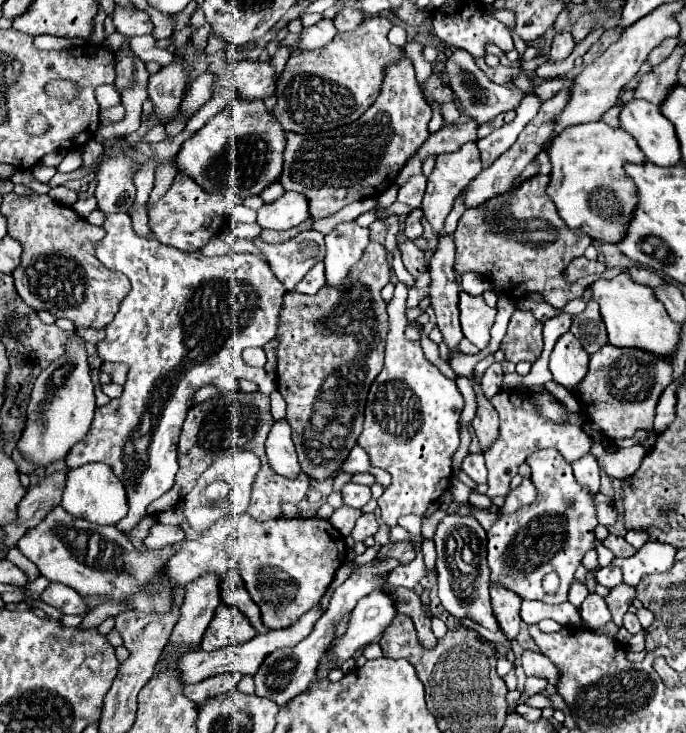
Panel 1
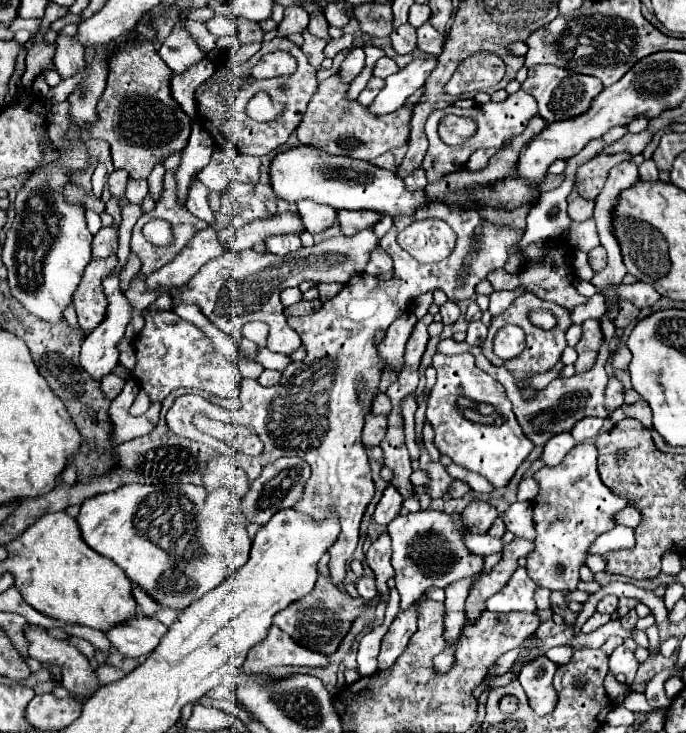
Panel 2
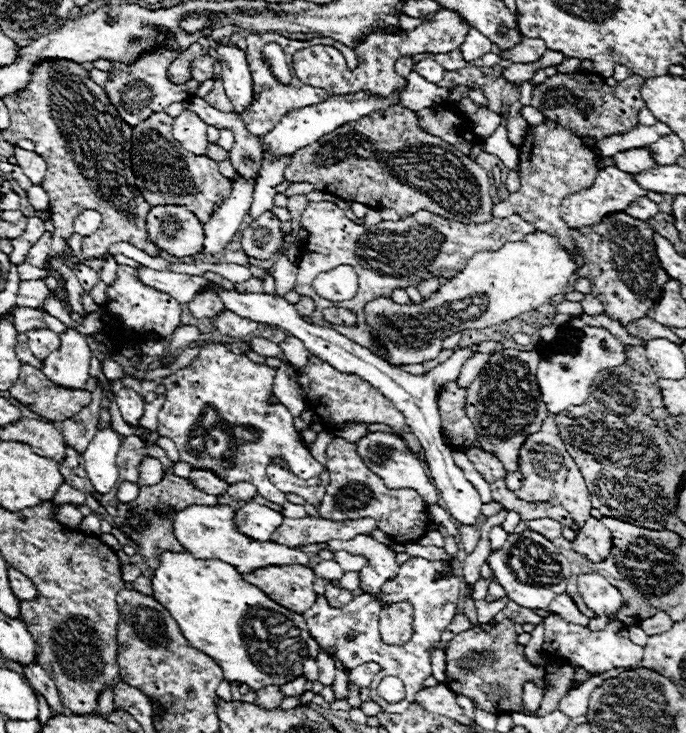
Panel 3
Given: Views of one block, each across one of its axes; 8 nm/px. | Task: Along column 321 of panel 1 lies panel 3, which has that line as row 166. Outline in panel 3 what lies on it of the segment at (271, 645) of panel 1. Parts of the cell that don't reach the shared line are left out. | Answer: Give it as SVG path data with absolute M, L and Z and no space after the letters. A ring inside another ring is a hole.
M606 166L602 168L602 172L596 176L594 186L588 190L580 190L576 194L566 196L566 200L560 206L560 216L562 220L570 226L570 228L578 228L578 226L590 226L602 220L602 216L606 216L608 212L620 212L626 210L628 204L632 204L636 198L646 196L648 190L640 188L634 180L634 176L630 172L622 172L616 166Z

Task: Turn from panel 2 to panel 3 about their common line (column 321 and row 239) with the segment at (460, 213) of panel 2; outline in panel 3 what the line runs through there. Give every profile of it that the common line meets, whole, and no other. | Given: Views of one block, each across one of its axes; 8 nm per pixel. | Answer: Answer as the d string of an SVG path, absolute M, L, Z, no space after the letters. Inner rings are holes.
M308 202L306 210L302 212L300 224L304 228L308 228L310 236L308 236L308 242L302 246L302 256L298 262L298 278L296 278L294 290L316 302L316 310L310 316L310 322L316 326L328 324L322 316L324 308L340 306L340 308L356 310L360 324L354 332L348 326L334 326L334 330L342 332L342 336L348 336L350 340L356 340L356 344L372 350L382 360L388 360L386 350L376 346L376 342L370 336L370 326L366 324L366 318L364 318L364 306L370 300L374 300L378 296L390 298L394 288L418 286L420 282L430 280L430 278L450 280L452 274L460 272L464 268L464 264L476 252L484 252L484 250L494 252L494 250L502 248L506 242L522 240L528 232L536 230L532 224L528 224L526 220L522 220L516 214L508 216L508 218L494 218L488 224L464 226L464 224L456 224L452 220L446 220L446 218L426 212L426 210L410 214L398 222L382 220L374 226L366 226L366 224L356 224L356 222L348 220L344 216L344 210L340 210L332 202ZM340 264L352 266L354 272L358 274L360 284L358 284L356 296L348 302L330 302L330 300L320 298L312 288L314 278Z

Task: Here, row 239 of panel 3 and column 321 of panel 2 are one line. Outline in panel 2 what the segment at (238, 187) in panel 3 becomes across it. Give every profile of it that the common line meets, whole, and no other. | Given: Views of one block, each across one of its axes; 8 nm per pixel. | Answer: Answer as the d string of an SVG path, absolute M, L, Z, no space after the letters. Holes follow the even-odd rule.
M302 200L296 206L298 206L298 214L304 222L304 228L310 234L322 234L336 224L336 212L330 206L314 204L314 202L308 202L308 200Z

